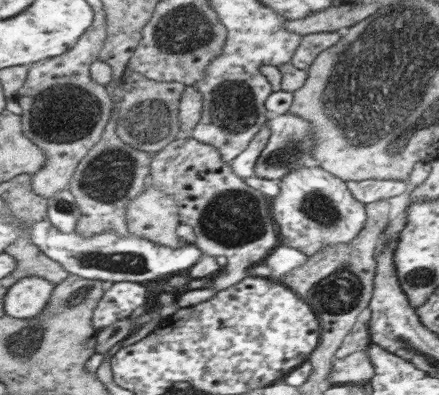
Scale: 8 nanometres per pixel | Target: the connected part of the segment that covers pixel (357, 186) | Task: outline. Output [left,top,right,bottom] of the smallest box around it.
[347,180,409,204]

